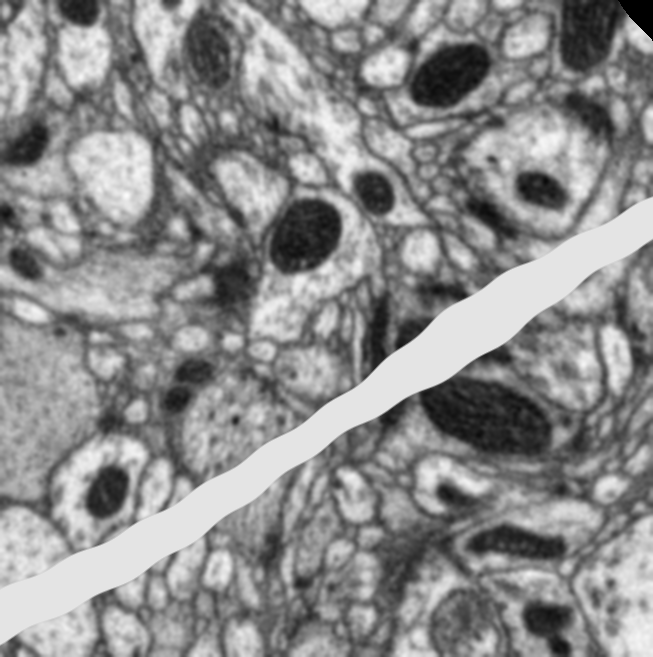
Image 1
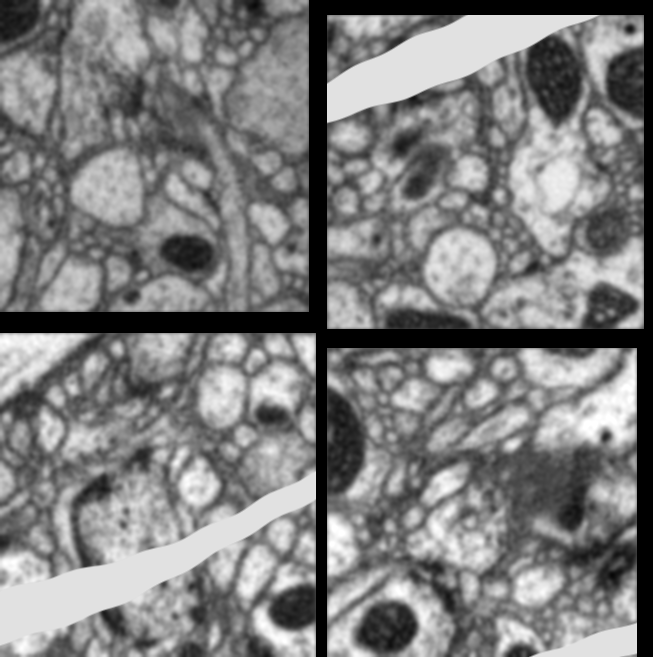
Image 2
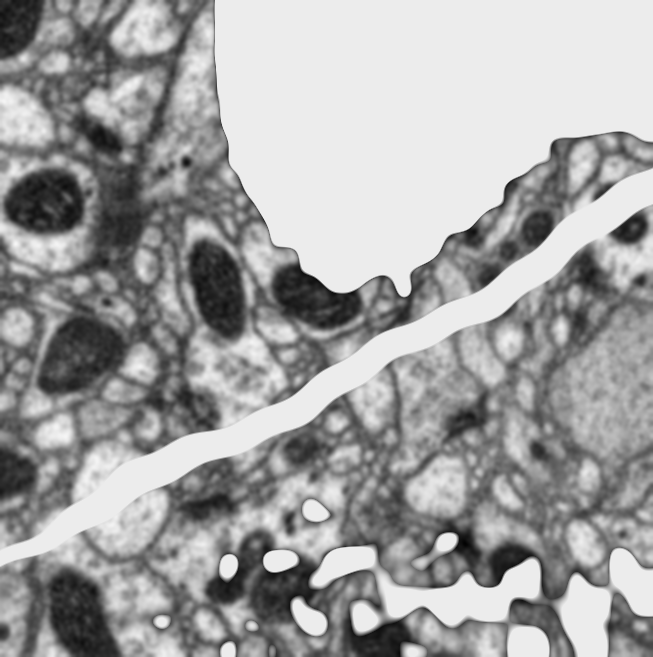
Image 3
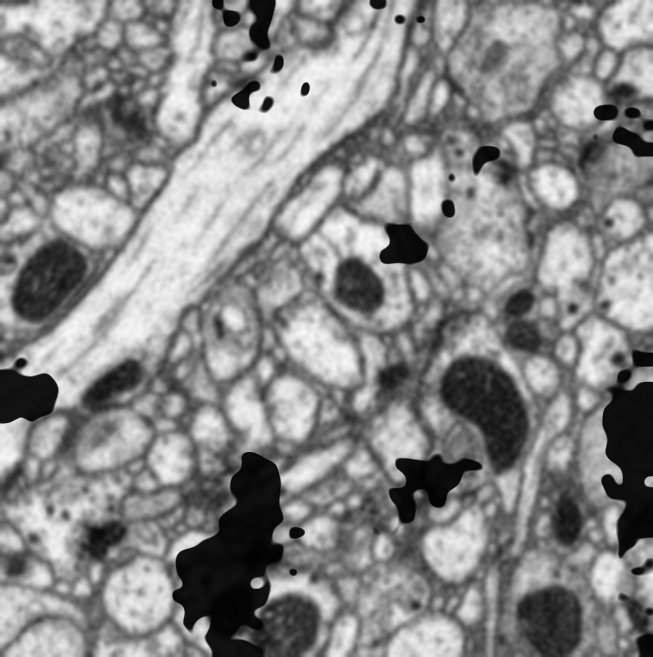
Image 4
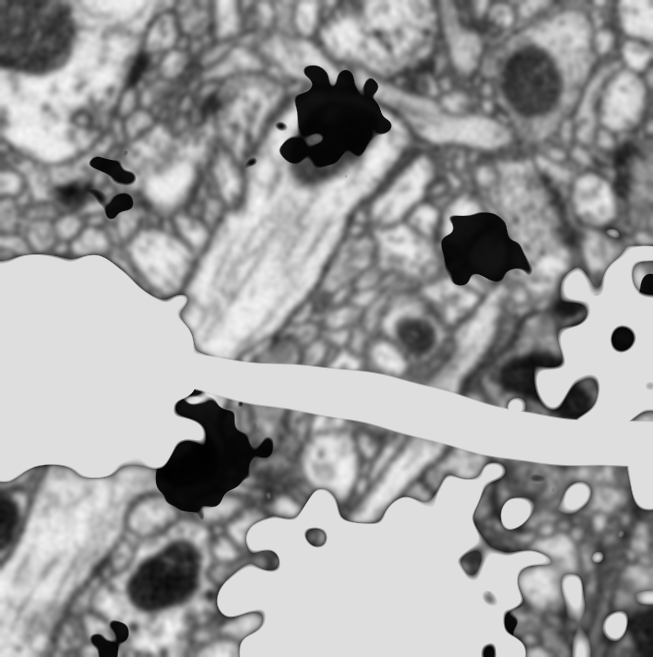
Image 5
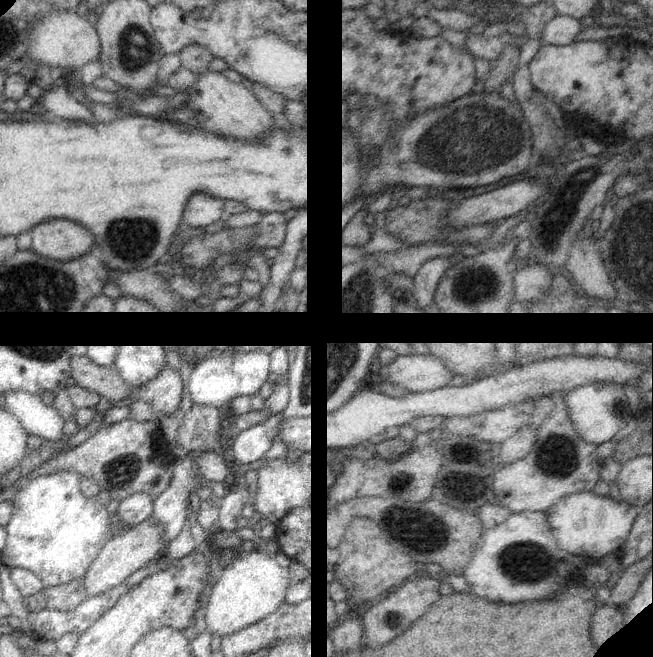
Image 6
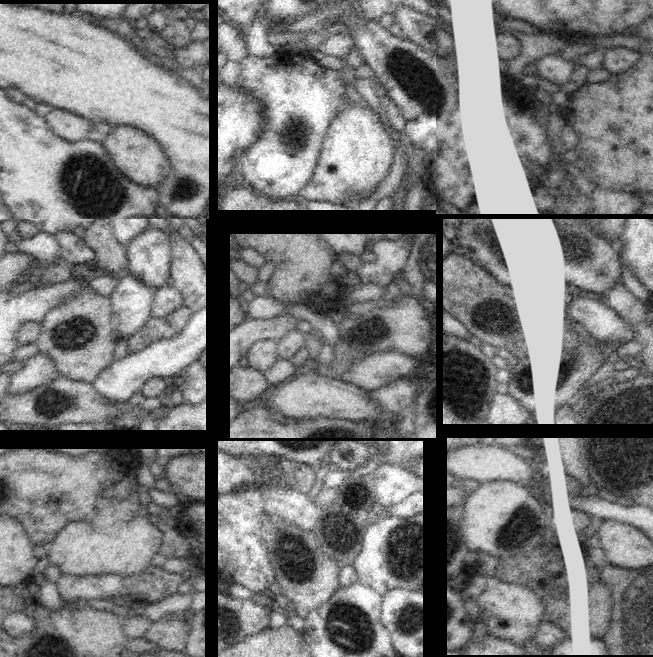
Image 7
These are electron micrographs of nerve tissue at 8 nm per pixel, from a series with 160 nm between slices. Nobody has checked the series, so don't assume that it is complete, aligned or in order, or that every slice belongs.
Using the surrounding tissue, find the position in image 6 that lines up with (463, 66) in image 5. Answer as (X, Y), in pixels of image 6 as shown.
(628, 162)

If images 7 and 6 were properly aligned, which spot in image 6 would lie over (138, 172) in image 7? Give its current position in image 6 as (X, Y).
(81, 258)

